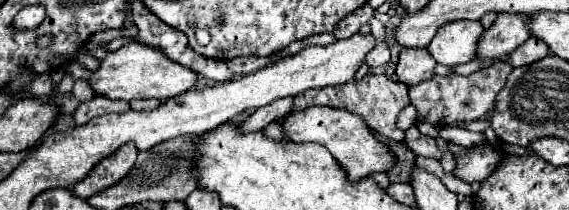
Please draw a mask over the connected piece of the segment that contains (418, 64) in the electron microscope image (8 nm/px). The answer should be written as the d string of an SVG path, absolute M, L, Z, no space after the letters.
M402 49L396 65L396 75L406 85L416 85L434 75L434 57L428 49Z

